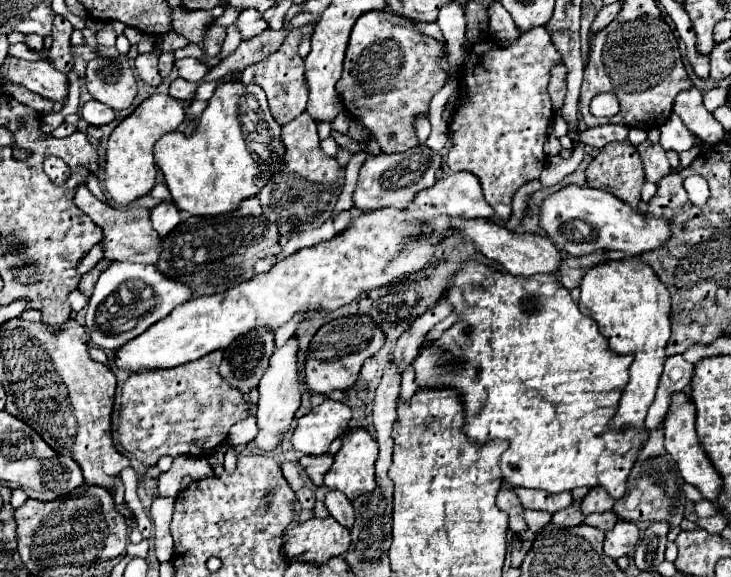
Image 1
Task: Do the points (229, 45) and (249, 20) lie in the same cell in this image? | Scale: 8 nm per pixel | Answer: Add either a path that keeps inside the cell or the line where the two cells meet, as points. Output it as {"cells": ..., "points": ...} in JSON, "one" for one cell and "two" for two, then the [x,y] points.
{"cells":"two","points":[[236,22],[243,40]]}

